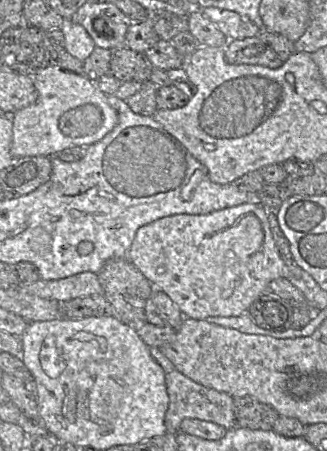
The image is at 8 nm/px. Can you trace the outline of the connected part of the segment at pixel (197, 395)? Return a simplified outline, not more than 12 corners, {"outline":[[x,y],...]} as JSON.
{"outline":[[166,373],[167,432],[184,419],[237,426],[233,397]]}

